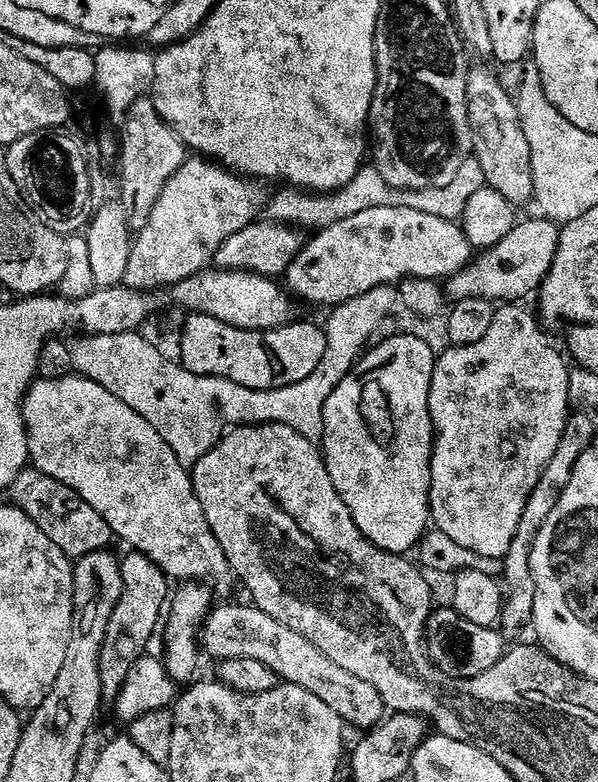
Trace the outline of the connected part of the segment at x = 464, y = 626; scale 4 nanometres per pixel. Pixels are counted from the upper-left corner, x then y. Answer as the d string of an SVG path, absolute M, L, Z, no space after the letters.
M451 606L437 607L433 611L426 629L426 643L432 663L438 665L450 678L459 680L478 678L478 674L494 670L506 651L504 633L499 627L474 626L474 622L462 618L462 614L458 614Z

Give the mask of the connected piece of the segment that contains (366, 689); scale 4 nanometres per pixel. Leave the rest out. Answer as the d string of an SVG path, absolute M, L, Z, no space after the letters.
M251 603L213 607L204 624L202 648L216 662L230 658L255 658L263 662L278 674L283 683L302 686L302 690L310 690L310 694L322 698L322 702L326 702L326 706L330 706L330 710L334 710L349 729L377 728L386 719L382 694L378 694L370 682L362 682L362 678L350 674L350 670L330 662L330 658L310 642L310 638L302 638L302 634L290 630L290 626L282 626L278 618L270 618L270 614Z

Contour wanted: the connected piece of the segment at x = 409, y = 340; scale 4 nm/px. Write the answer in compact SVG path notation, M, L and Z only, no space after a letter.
M394 336L388 341L375 345L371 350L365 351L360 359L356 361L352 372L342 378L340 385L330 394L324 411L324 435L322 437L322 455L324 458L324 471L330 474L330 482L334 490L346 502L358 530L374 546L378 546L384 552L395 552L397 554L408 554L419 545L430 528L430 513L428 511L428 495L430 494L430 482L432 481L432 446L434 433L432 431L432 415L430 414L430 386L432 375L436 369L437 357L430 350L429 346L420 338L410 336Z

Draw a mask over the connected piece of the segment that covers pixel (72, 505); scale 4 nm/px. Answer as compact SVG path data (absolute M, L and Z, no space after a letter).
M29 466L22 474L18 474L6 496L7 499L12 499L9 501L15 507L21 508L44 531L46 538L50 538L54 546L58 546L58 550L62 550L62 554L66 554L73 562L82 559L86 554L103 552L111 545L108 543L113 543L114 537L106 518L102 518L102 514L98 514L98 510L94 510L90 502L70 490L70 486L50 478L45 472L39 472L34 466Z

